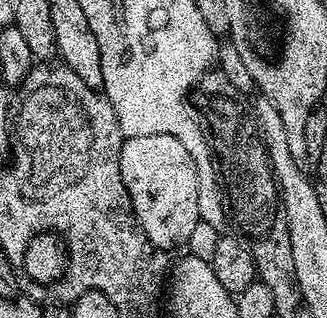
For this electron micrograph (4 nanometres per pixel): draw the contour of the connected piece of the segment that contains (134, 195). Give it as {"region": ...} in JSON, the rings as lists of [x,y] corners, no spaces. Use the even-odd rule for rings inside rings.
{"region":[[[152,134],[126,138],[118,158],[122,182],[130,194],[134,211],[140,211],[145,218],[149,234],[156,239],[162,251],[172,246],[188,243],[197,222],[202,221],[199,210],[199,176],[191,152],[183,148],[175,136]]]}

